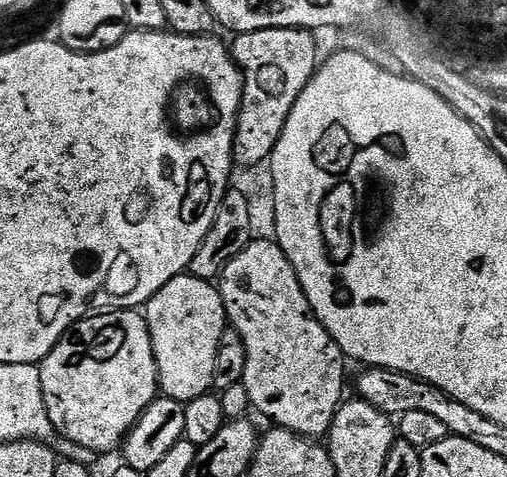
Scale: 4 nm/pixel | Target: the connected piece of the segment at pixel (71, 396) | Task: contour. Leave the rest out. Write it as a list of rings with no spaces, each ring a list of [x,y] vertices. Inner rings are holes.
[[[138,309],[129,310],[109,310],[106,312],[96,313],[94,316],[88,316],[81,322],[75,323],[55,347],[53,352],[49,352],[49,356],[39,366],[41,372],[41,388],[45,396],[45,408],[49,412],[49,420],[53,424],[55,434],[58,437],[68,438],[71,442],[76,442],[83,450],[92,450],[95,454],[107,454],[110,450],[118,451],[123,445],[123,440],[127,434],[135,427],[137,420],[141,420],[141,416],[145,412],[145,408],[149,408],[149,404],[153,404],[157,395],[160,393],[159,373],[157,372],[157,360],[153,352],[153,344],[149,336],[149,328],[147,327],[146,317]]]

